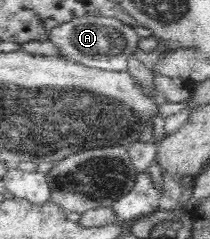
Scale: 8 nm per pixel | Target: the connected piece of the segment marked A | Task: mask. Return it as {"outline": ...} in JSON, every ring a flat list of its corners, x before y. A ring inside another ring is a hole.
{"outline":[[84,16,56,26,50,33,50,40,65,60,103,71,128,72,128,59,138,49,140,37,134,27,115,17]]}

